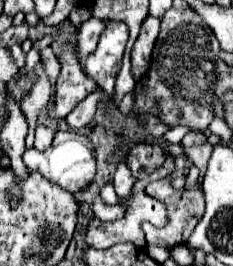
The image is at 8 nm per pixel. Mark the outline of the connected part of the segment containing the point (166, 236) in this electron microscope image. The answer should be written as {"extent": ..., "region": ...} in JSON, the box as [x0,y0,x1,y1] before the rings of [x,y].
{"extent":[144,179,204,248],"region":[[[158,179],[158,181],[152,181],[150,185],[146,185],[144,193],[162,201],[168,207],[168,217],[170,217],[168,225],[162,229],[156,229],[150,223],[144,223],[144,233],[146,233],[148,245],[161,245],[166,248],[184,245],[188,241],[188,237],[192,235],[192,229],[198,225],[200,217],[204,215],[204,193],[200,189],[200,183],[196,183],[192,189],[174,189],[168,179]]]}

